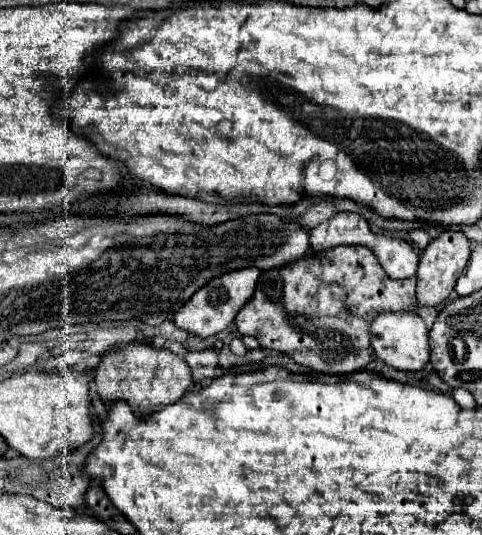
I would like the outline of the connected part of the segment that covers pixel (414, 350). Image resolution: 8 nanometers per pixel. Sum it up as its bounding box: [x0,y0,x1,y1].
[371,312,431,372]

